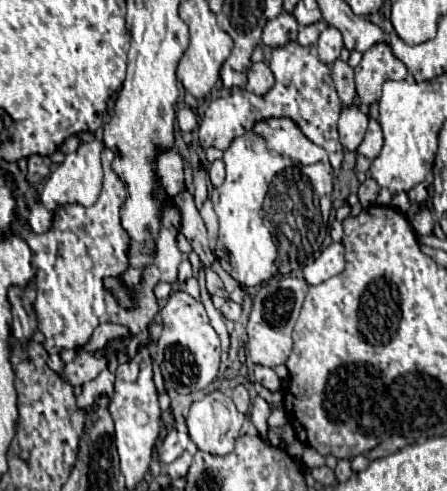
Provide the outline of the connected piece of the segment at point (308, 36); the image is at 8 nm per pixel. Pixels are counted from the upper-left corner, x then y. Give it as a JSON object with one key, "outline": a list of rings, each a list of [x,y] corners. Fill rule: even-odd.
{"outline":[[[318,21],[318,23],[312,23],[312,25],[308,25],[308,27],[302,27],[296,41],[298,41],[300,45],[316,45],[320,33],[322,33],[326,27],[328,27],[326,21]]]}

